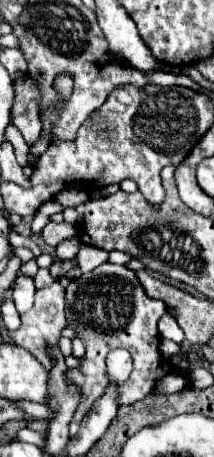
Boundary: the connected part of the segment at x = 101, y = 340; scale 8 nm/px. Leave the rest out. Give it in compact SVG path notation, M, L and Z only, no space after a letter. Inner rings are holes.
M113 263L99 265L95 271L81 275L77 279L77 287L75 287L75 281L69 283L67 303L69 303L67 305L69 317L75 321L77 337L87 347L87 353L83 357L81 367L69 371L69 379L73 383L77 383L77 387L83 391L83 399L77 407L73 421L71 421L71 437L73 437L79 429L83 415L105 393L105 387L109 385L105 359L107 359L107 353L111 349L125 347L133 357L133 373L125 383L119 385L119 391L117 391L119 407L131 405L131 403L143 399L145 395L149 395L149 391L153 391L155 385L165 375L173 373L175 369L173 369L173 365L167 365L167 361L159 353L159 339L161 337L157 331L157 321L161 319L161 315L167 313L167 307L163 301L155 301L155 299L149 299L145 295L141 283L137 281L137 277L131 269L121 267L121 265L113 265ZM75 301L77 301L77 317L73 315L75 313Z

